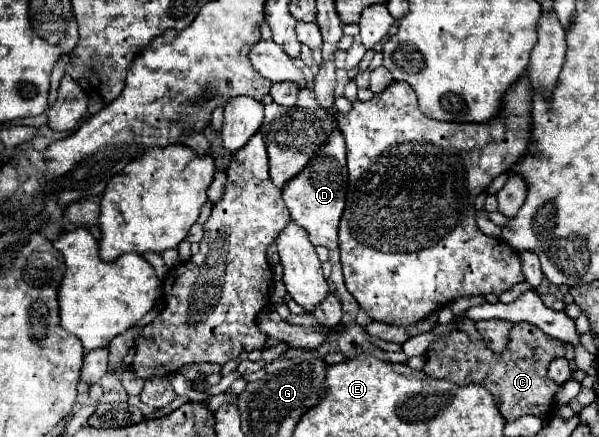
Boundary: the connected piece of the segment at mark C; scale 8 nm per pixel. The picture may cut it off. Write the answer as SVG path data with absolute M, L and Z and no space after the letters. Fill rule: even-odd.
M465 318L461 324L455 326L455 330L437 338L429 346L429 350L425 352L423 372L431 374L431 378L437 380L451 380L459 386L467 386L467 384L485 386L493 394L495 406L499 408L505 420L515 420L527 414L547 420L553 416L555 392L559 386L543 372L547 372L549 362L557 356L565 356L563 342L549 338L533 324L525 324L525 322L513 326L511 342L507 350L503 350L501 354L487 350L485 342L481 342L481 336L477 334L475 322Z

